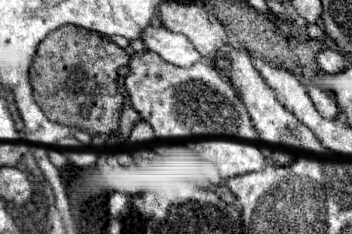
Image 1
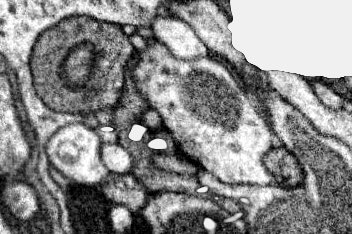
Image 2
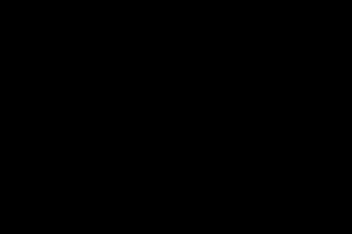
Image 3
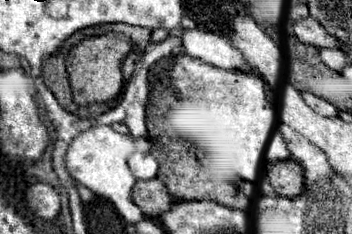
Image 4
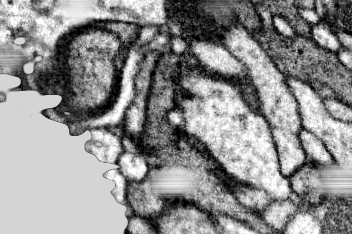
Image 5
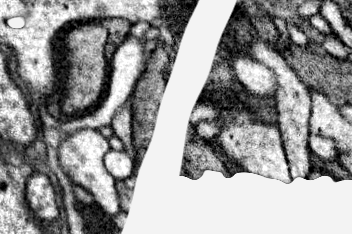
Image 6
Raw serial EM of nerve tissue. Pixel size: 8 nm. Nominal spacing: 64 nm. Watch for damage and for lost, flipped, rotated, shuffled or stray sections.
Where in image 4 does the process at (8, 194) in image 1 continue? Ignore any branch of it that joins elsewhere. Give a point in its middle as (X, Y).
(42, 199)

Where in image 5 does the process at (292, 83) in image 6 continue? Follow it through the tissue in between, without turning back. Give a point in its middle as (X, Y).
(274, 95)

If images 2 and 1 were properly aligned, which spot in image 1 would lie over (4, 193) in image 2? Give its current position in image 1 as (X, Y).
(4, 178)

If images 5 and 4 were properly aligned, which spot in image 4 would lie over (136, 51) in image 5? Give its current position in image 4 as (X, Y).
(150, 52)

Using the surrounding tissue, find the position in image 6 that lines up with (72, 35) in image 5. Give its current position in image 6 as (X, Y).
(58, 31)

